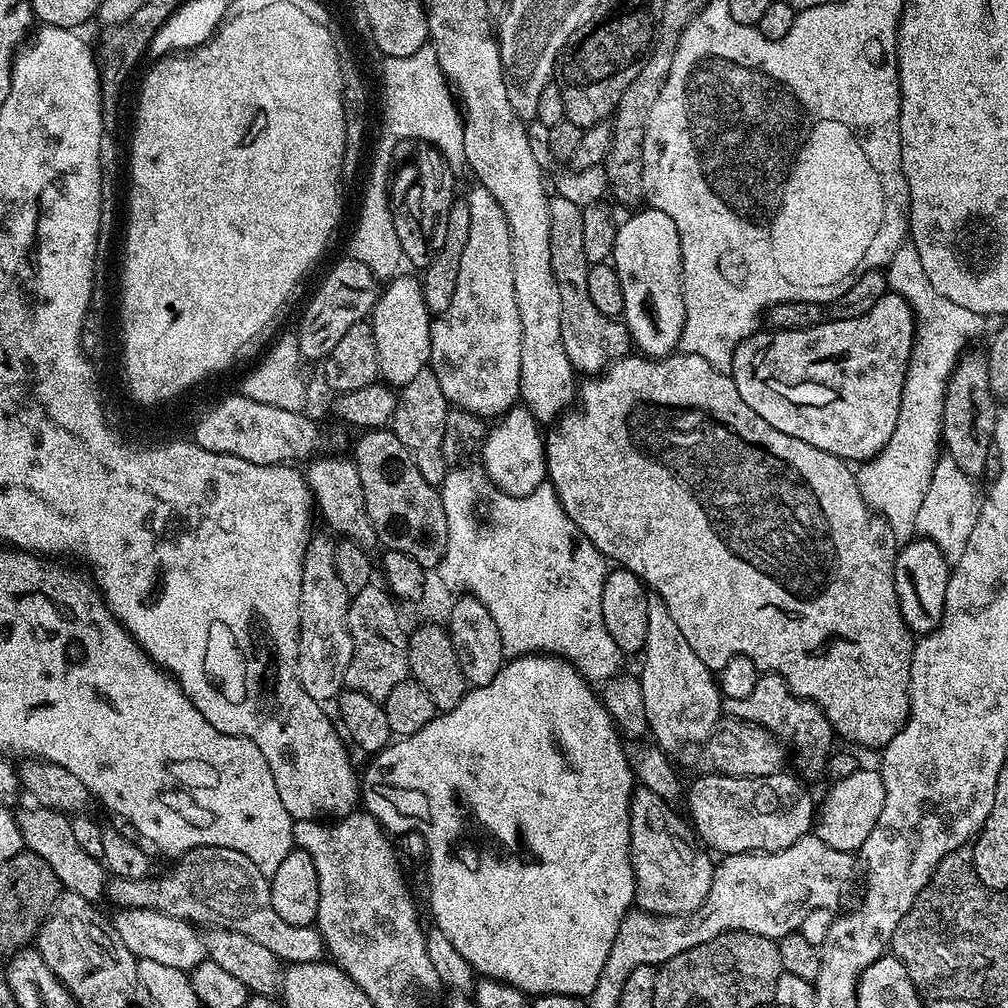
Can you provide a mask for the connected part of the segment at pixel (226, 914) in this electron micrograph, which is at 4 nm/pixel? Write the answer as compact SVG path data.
M202 846L183 853L179 860L180 864L161 876L150 874L141 880L109 879L107 899L112 899L117 909L149 908L197 926L208 924L204 926L209 929L238 930L238 934L254 938L254 942L266 946L266 950L288 964L325 959L326 945L320 931L310 924L290 926L290 922L282 922L274 910L274 902L270 902L269 877L264 876L246 854L218 846Z

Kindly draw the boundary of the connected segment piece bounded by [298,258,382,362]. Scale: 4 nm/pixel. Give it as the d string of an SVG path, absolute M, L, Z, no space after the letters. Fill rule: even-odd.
M355 258L340 260L328 272L328 277L320 284L320 289L312 296L304 317L300 320L300 332L298 331L298 343L300 352L305 361L323 361L324 357L338 346L342 334L350 330L350 326L367 321L372 307L376 305L376 299L382 291L381 281L362 262Z

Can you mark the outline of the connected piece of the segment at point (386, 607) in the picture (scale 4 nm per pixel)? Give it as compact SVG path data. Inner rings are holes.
M373 582L362 590L351 593L348 601L348 629L352 635L352 657L346 666L345 685L353 692L361 692L383 702L398 686L398 682L409 679L408 632L400 625L396 613L397 601L387 587Z

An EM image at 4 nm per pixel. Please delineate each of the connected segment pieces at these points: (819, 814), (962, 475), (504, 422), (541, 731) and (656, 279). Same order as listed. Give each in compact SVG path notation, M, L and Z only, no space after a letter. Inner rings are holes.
M857 767L854 774L847 778L835 781L832 789L824 796L824 801L819 801L814 812L814 834L826 842L826 846L834 846L834 850L859 853L860 848L870 835L870 830L877 825L885 805L886 788L883 778L875 767Z
M947 454L941 455L934 466L934 474L930 478L930 486L926 490L926 494L922 498L922 506L918 506L918 518L916 519L916 531L921 537L930 542L934 542L934 546L938 546L938 550L942 550L942 554L946 557L949 565L958 562L958 558L962 558L963 552L966 550L966 542L970 542L970 533L974 530L974 522L978 522L978 510L980 509L981 493L976 493L977 481L962 470L962 466L958 466L958 462L954 462L954 458Z
M517 406L505 412L487 429L484 442L478 449L478 460L485 474L501 492L525 496L545 483L548 464L544 458L542 428L527 406ZM540 428L541 432L540 432ZM481 460L481 461L480 461Z
M551 654L517 656L504 663L498 670L498 674L494 674L490 683L473 687L465 692L462 702L458 702L458 706L454 706L454 710L439 713L426 726L422 726L422 730L418 730L418 734L393 739L387 748L383 748L382 751L375 753L369 759L372 761L369 762L368 769L365 772L363 769L362 772L362 804L368 813L380 823L380 827L392 834L415 830L424 836L428 847L426 865L428 864L428 904L432 907L431 923L438 930L442 930L442 934L446 934L446 938L450 938L450 946L454 946L454 950L458 950L458 954L462 954L462 958L466 958L473 973L490 980L503 980L504 983L514 986L518 991L532 998L546 994L587 998L598 982L598 974L602 972L602 966L606 964L606 954L610 954L610 946L614 946L618 926L624 921L624 915L633 911L636 899L636 875L632 869L632 851L630 850L630 806L634 791L634 775L628 764L625 741L612 720L612 715L604 709L603 699L598 695L597 689L595 692L592 688L595 687L584 679L583 674L569 660L563 660L560 656Z
M644 206L616 230L614 250L610 261L622 282L624 325L632 333L633 345L649 358L673 355L680 347L680 335L684 329L684 271L682 270L682 246L678 238L678 226L662 210Z

